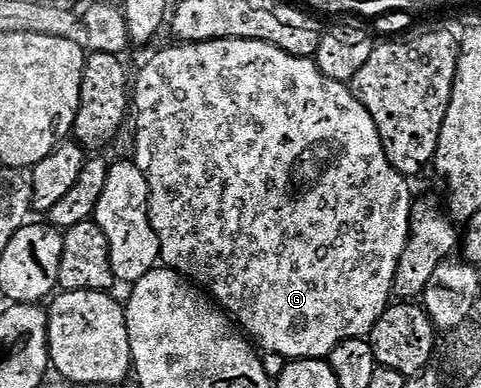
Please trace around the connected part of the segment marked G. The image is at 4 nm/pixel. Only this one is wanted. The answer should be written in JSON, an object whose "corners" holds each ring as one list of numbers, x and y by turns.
{"corners":[[216,38,210,42,172,45,167,47,166,50,159,51,142,68,141,75,135,78,135,85,131,90,131,106,135,114,137,110,137,155,135,155,135,161,149,185,149,219,155,228,155,236,161,245,160,261,168,269,176,270,182,278,188,278,190,282,200,286,209,295,210,299,215,300,217,305,233,319,234,323,262,351,278,353,279,356,283,356,286,360,296,360,298,358,319,358,325,360,328,359,330,352,343,340,348,338,365,338,371,332,371,328,375,328,379,316,383,316,385,309,391,305,395,272,399,268,399,256,403,256,403,248,409,239,409,218,413,215,413,203,415,201,415,195,409,191,410,179,406,175,400,174,387,160,385,149,379,140,379,132,375,128,375,120,371,120,371,112,367,112,367,108,363,108,363,104,346,83,336,82,327,76,323,76,323,72,317,67,313,58,296,58,266,42,243,40,242,38]]}

